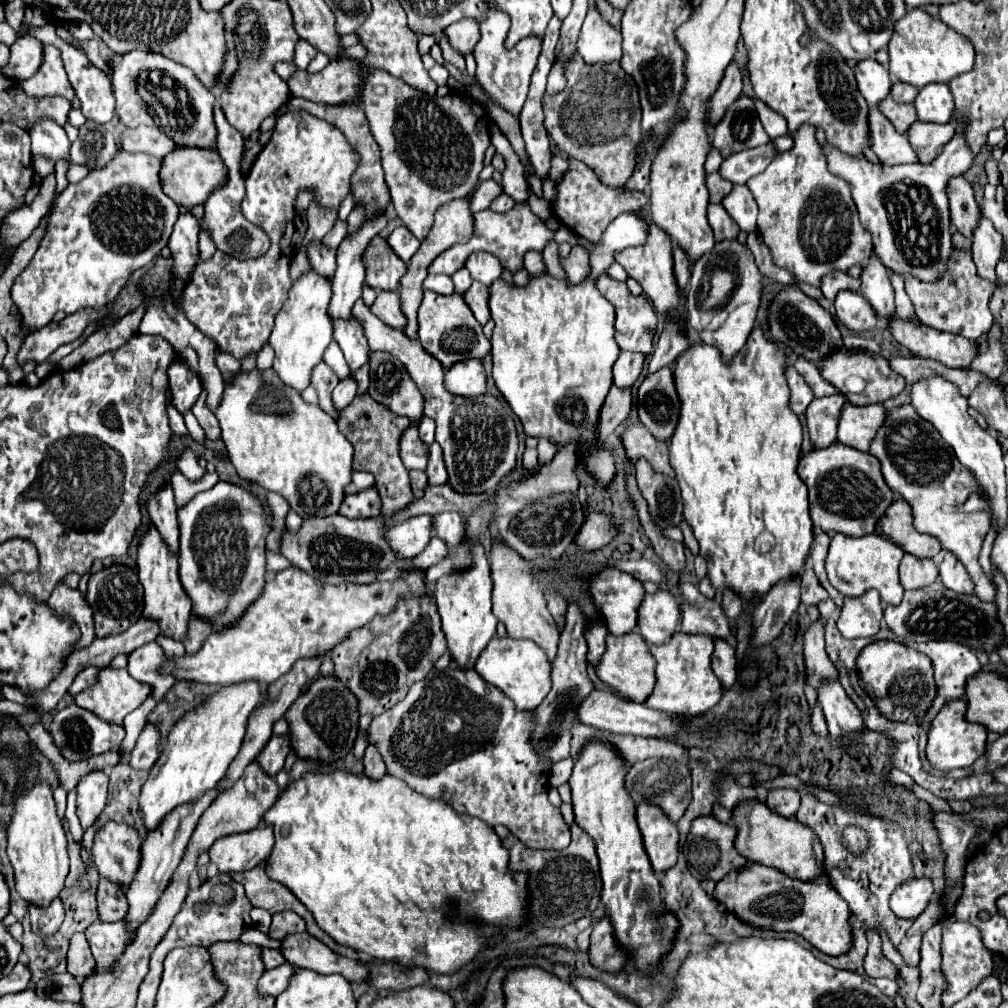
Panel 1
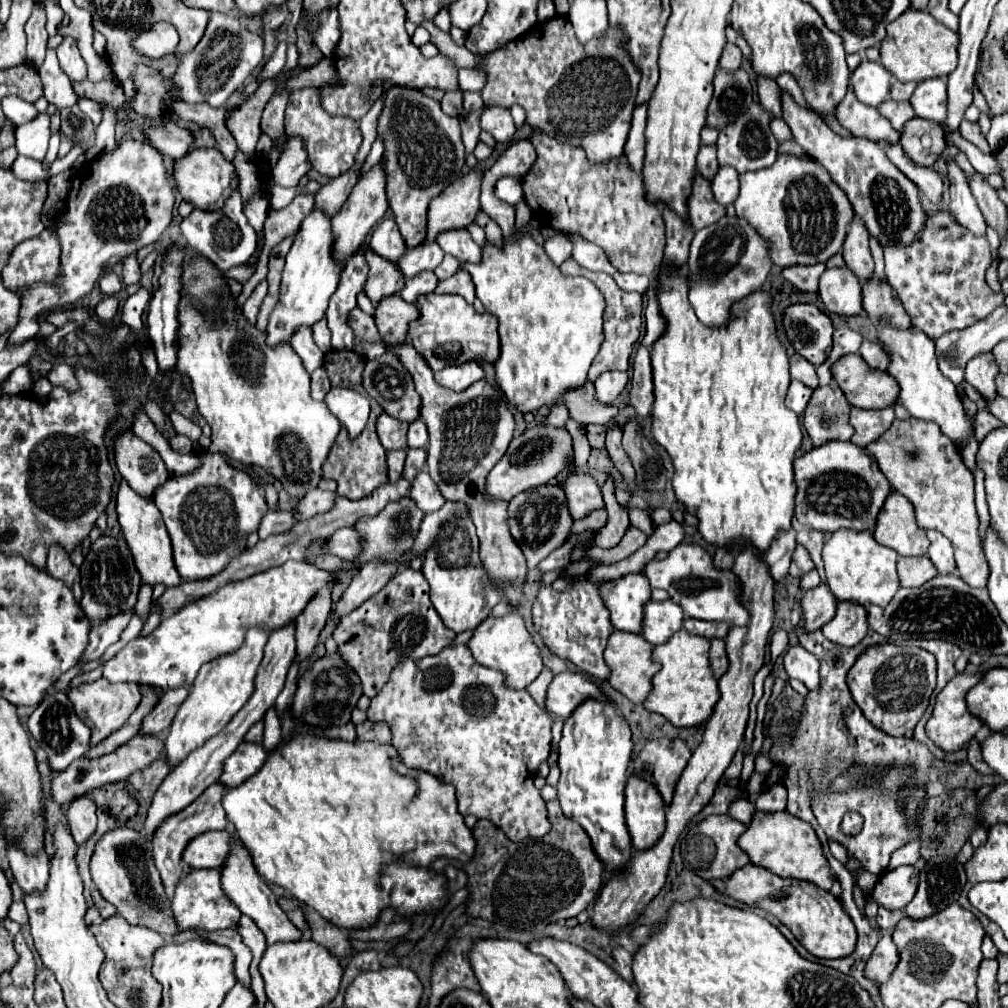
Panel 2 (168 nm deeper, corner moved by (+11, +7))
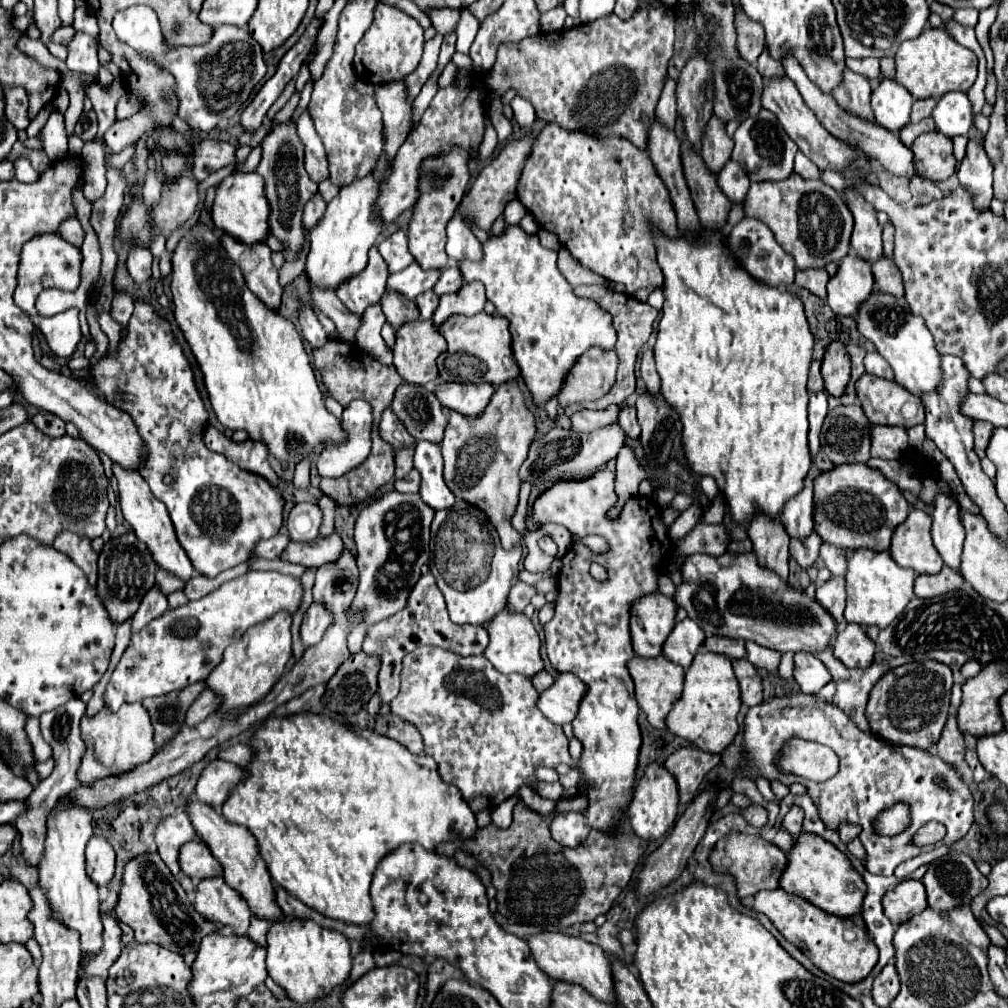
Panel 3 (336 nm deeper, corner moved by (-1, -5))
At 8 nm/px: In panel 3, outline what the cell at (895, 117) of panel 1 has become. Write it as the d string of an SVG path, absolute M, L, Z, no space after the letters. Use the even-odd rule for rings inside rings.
M928 117L926 121L920 121L920 123L908 123L906 127L900 129L900 139L906 147L910 147L914 143L914 139L920 135L920 133L926 133L926 131L934 131L934 121L932 117Z

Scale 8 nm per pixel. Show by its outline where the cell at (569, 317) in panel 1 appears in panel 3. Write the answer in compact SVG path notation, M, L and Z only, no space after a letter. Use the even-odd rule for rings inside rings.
M514 225L514 227L508 227L502 237L490 237L482 249L484 249L484 261L480 263L464 261L460 265L462 277L464 281L484 283L488 301L494 303L500 317L506 317L510 321L512 351L520 367L520 375L534 403L544 405L546 401L550 401L562 391L570 369L574 367L574 363L582 353L586 353L590 347L600 347L602 351L614 349L616 331L612 325L612 315L606 313L606 309L600 307L594 299L584 299L574 295L572 285L556 269L556 251L544 249L538 241L538 235L528 235L518 225Z

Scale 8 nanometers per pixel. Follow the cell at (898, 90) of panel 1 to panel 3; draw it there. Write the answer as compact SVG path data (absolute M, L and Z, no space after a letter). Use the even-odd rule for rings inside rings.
M918 99L918 101L914 101L914 105L912 105L912 123L918 123L924 117L930 117L934 105L936 105L936 99Z

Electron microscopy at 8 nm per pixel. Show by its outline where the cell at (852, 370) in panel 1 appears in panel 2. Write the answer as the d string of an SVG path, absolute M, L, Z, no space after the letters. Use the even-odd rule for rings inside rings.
M844 355L836 361L832 377L858 409L884 409L898 401L898 383L886 371L868 367L860 355Z

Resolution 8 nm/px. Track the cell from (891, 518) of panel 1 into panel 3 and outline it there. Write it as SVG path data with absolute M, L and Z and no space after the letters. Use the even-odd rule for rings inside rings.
M912 509L908 519L894 529L890 555L900 567L910 567L916 573L938 573L944 561L930 539L932 517L922 509Z

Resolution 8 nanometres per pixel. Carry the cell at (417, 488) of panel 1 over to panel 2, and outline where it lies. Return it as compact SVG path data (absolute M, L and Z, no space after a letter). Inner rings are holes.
M394 449L388 453L386 457L386 465L388 465L388 481L398 481L402 477L402 469L404 469L404 459L406 459L406 449Z

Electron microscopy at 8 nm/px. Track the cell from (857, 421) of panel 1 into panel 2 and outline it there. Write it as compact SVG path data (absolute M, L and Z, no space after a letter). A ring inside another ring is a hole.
M886 407L886 409L852 409L850 413L850 423L856 429L856 433L852 435L852 443L866 447L870 441L876 441L886 429L890 429L892 421L896 419L894 409Z

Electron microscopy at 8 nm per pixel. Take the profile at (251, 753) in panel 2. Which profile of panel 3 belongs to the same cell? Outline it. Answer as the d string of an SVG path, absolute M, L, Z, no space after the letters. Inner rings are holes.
M216 759L202 771L196 785L196 795L202 803L212 805L214 809L220 809L222 803L232 793L234 785L242 783L242 779L246 777L248 775L240 765Z

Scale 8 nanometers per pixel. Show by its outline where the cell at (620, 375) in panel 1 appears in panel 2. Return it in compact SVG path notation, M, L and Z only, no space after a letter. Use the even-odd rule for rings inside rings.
M606 371L596 379L596 401L610 405L626 387L628 375L624 371Z

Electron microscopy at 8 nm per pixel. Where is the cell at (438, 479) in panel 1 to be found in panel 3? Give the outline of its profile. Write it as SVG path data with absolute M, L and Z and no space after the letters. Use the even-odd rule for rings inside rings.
M412 469L402 481L396 481L394 487L396 487L396 491L400 491L400 493L418 493L420 481L422 481L420 473L416 473L416 469Z

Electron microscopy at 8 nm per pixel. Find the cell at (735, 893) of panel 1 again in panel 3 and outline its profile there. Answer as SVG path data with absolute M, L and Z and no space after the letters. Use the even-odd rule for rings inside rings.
M784 889L758 891L754 899L754 911L764 913L788 941L802 949L802 953L830 977L836 977L846 983L856 983L866 977L878 963L878 947L874 945L870 935L852 921L824 913L820 907L812 905L804 897L786 893ZM848 931L856 933L854 941L850 939Z

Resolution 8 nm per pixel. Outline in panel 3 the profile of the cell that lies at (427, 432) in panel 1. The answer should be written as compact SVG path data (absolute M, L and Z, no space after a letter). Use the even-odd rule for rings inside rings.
M418 441L414 451L414 467L422 475L420 483L420 497L432 509L452 509L454 495L446 487L442 479L442 455L440 445L430 441Z

